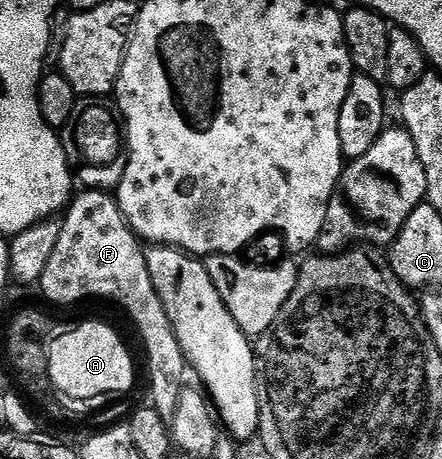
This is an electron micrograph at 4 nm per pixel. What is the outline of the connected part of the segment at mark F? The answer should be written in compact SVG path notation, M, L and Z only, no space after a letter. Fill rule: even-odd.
M84 190L81 193L63 213L58 242L54 245L54 254L50 254L50 263L46 270L42 270L38 291L52 304L76 304L87 296L105 296L121 304L144 339L144 352L148 355L148 384L152 387L151 407L165 422L171 421L182 404L180 395L184 392L186 361L174 334L174 326L154 290L154 282L150 282L145 249L126 222L111 191Z

